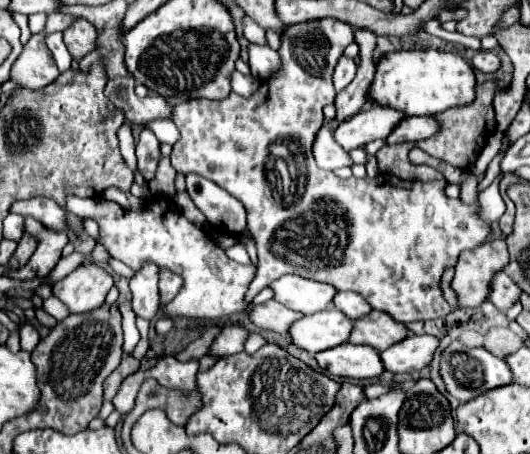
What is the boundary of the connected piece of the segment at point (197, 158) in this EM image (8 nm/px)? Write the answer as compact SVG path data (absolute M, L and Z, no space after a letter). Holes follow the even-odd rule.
M321 18L287 28L279 48L283 68L275 72L271 80L263 82L253 96L243 98L231 92L225 100L197 98L173 108L173 122L181 132L181 140L173 146L171 166L181 174L197 172L199 176L213 180L249 210L249 230L257 242L259 264L257 276L245 294L247 306L251 306L253 298L263 288L285 274L297 274L325 284L329 284L327 276L331 276L331 286L337 290L359 292L375 310L387 312L397 322L409 324L413 320L443 318L449 314L449 304L439 288L443 272L457 264L463 250L481 246L491 234L491 224L479 218L479 204L469 206L445 196L445 180L405 182L385 174L375 178L391 180L367 180L355 176L343 180L335 174L325 174L315 166L311 154L313 134L317 134L323 124L323 106L331 104L335 98L331 76L345 46L351 42L353 26L341 20ZM323 198L333 200L345 212L349 234L345 244L337 242L335 232L313 214L313 206Z

